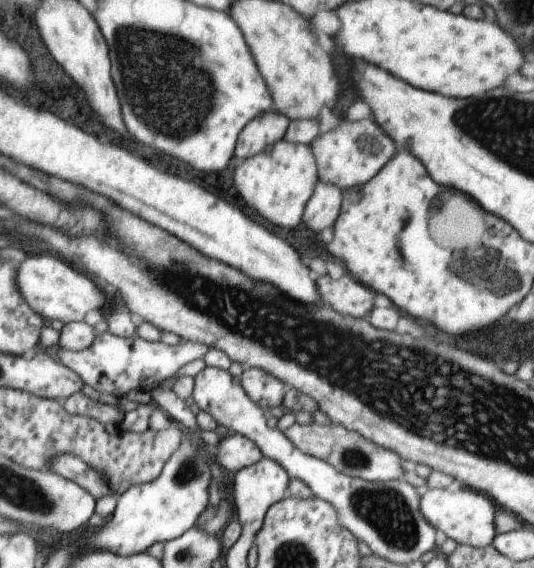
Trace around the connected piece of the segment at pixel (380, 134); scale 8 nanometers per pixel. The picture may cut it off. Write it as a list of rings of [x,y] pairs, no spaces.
[[[341,115],[339,124],[326,133],[319,133],[310,146],[316,155],[320,182],[334,184],[342,191],[365,185],[388,164],[396,154],[396,142],[374,120],[352,122]]]

